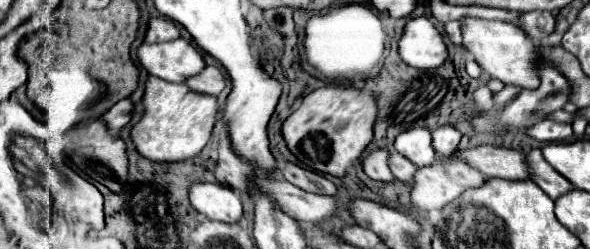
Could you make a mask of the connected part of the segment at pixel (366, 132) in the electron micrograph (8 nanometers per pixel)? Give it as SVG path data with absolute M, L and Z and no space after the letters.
M328 84L302 98L302 104L282 124L282 136L290 152L308 168L322 174L344 176L348 166L352 166L372 142L376 110L372 94L352 86Z

